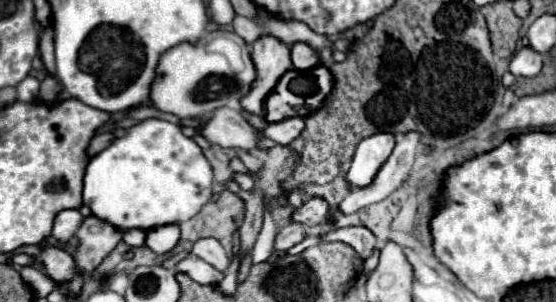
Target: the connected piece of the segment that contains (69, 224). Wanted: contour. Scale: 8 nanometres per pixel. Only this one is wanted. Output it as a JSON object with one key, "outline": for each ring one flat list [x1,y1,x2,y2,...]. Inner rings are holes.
{"outline":[[62,210,62,214,58,214,54,222,52,236,60,244,68,244,76,236,76,230,82,226,82,222,84,222,84,216,78,210]]}

